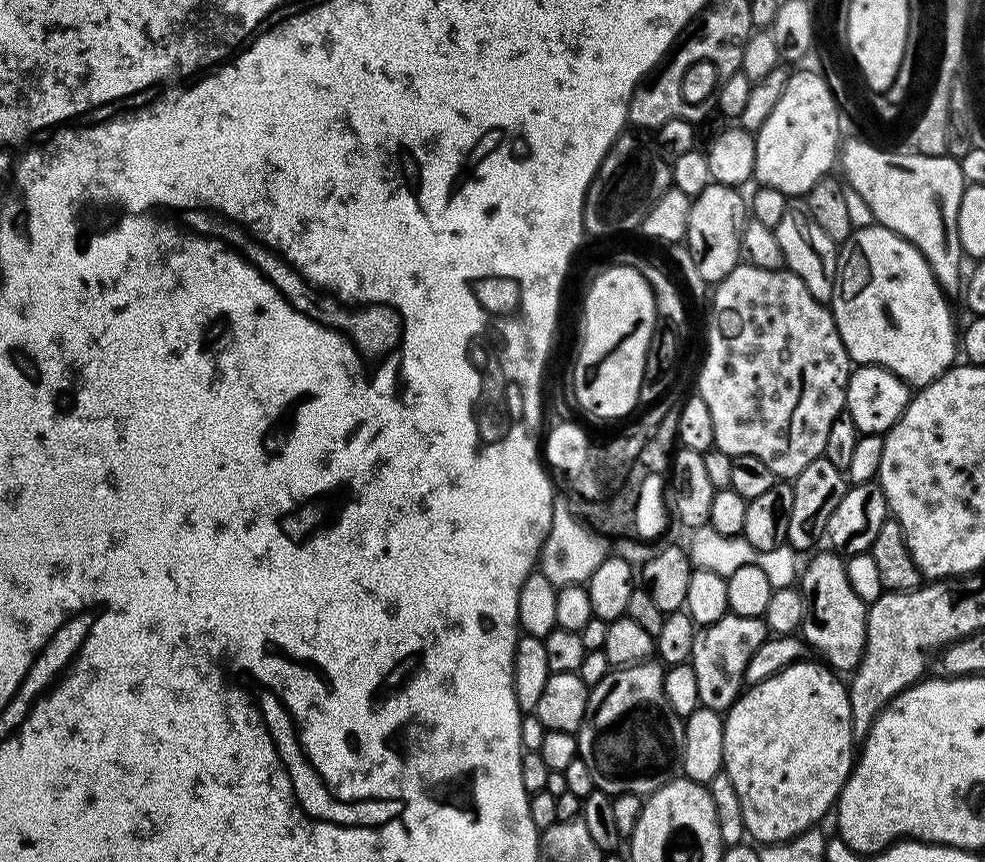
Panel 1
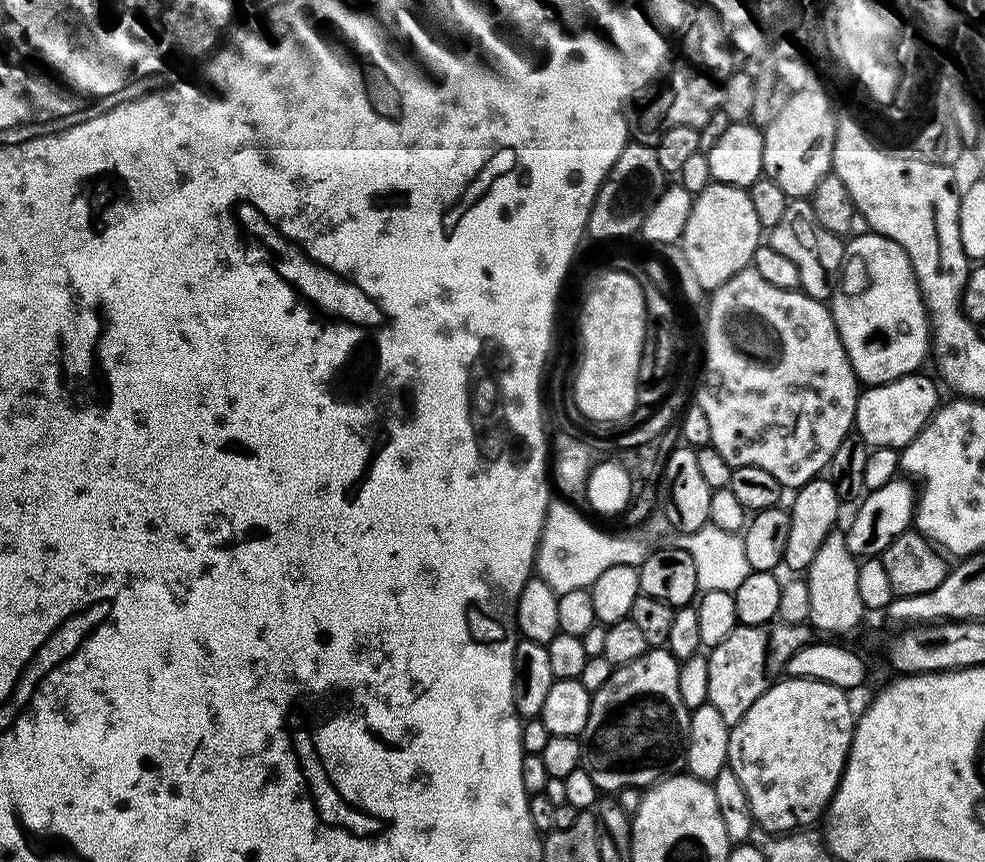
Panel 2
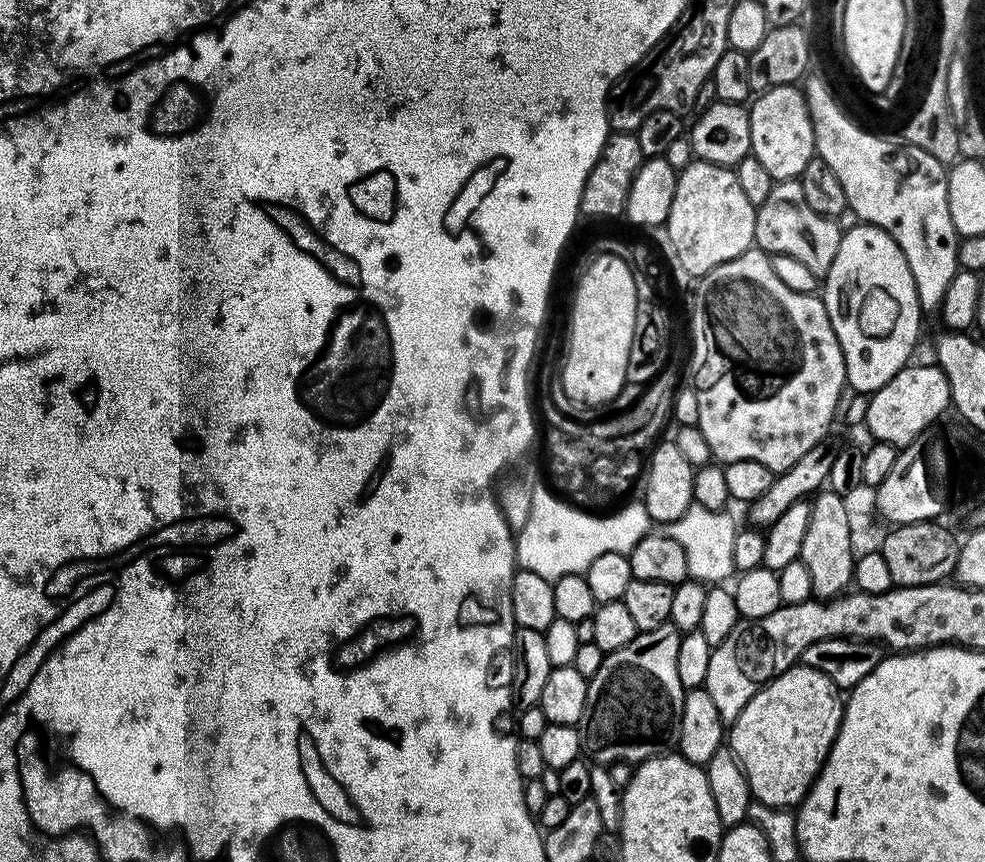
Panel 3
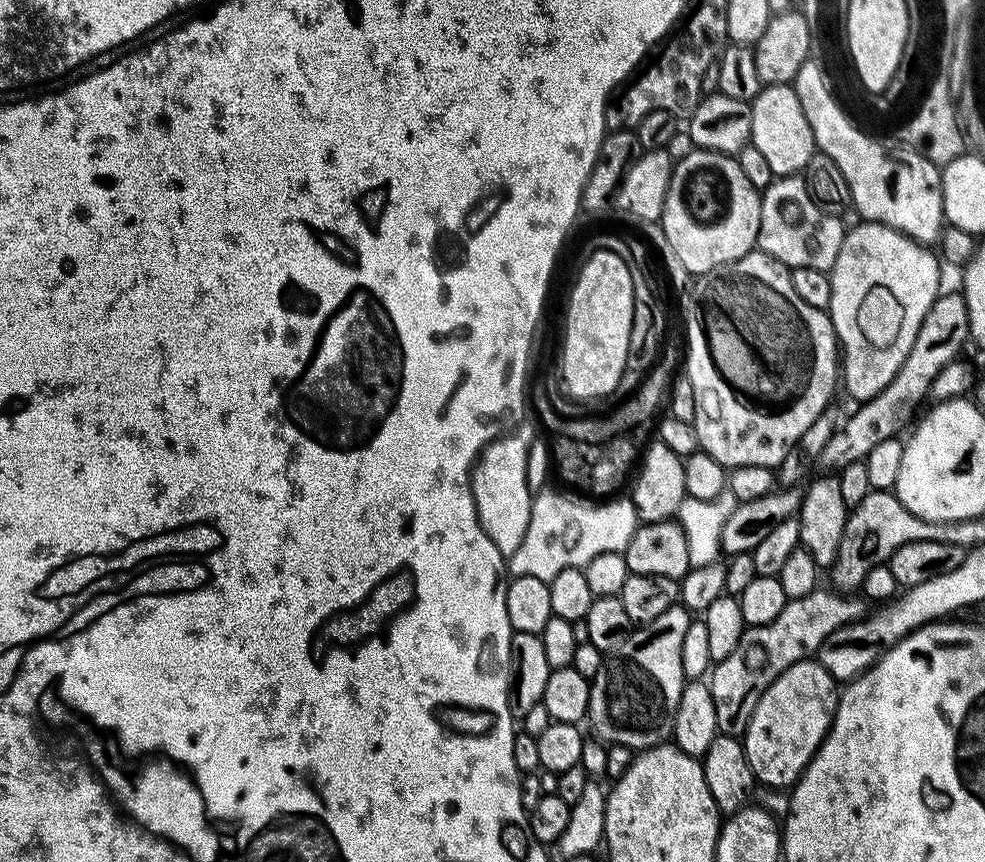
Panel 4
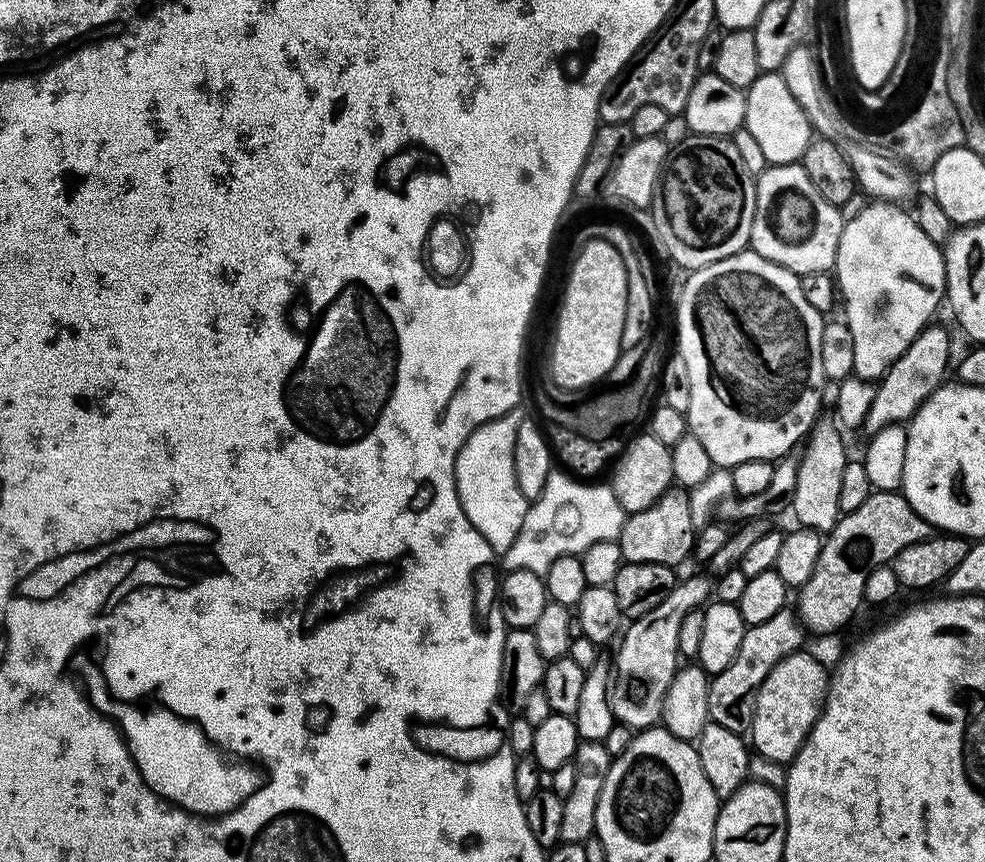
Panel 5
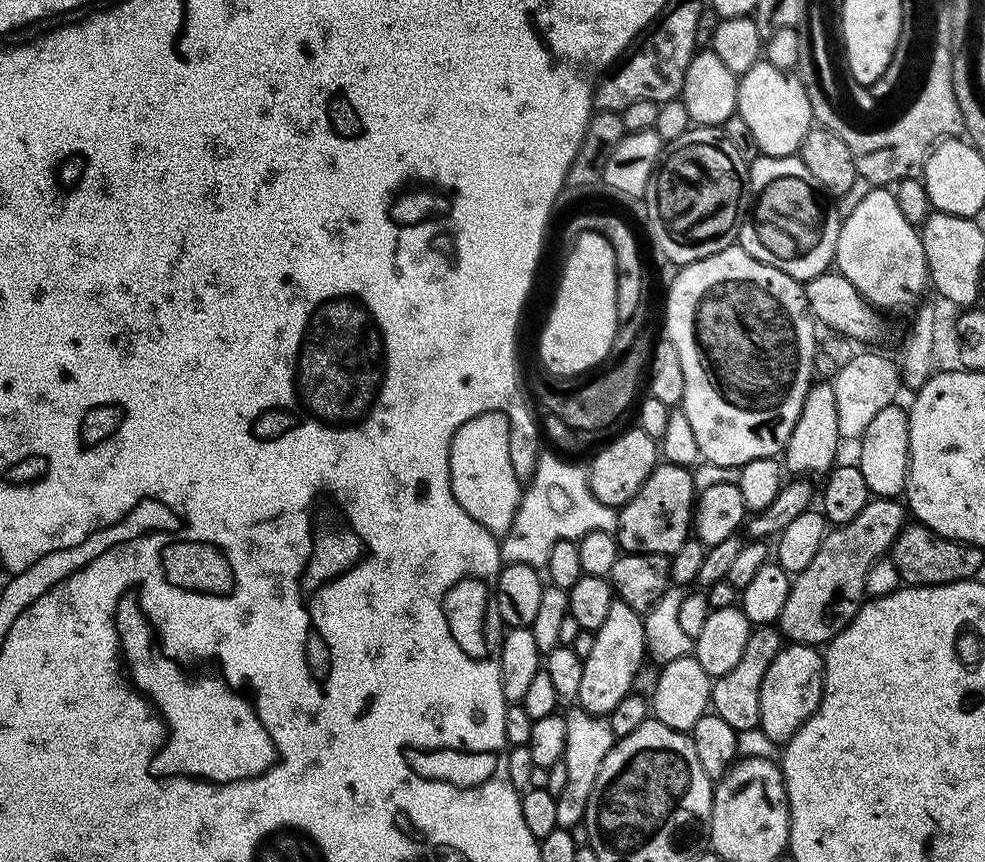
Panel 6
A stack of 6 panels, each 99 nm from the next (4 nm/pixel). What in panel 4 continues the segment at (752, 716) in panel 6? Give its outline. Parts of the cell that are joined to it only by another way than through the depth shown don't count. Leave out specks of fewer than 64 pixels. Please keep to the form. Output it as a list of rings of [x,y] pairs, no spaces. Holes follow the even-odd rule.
[[[815,590],[804,597],[789,599],[782,614],[778,614],[774,622],[745,627],[738,646],[734,646],[734,654],[715,661],[706,683],[714,698],[714,714],[718,714],[716,730],[719,735],[743,737],[767,688],[799,660],[815,657],[826,638],[834,634],[834,630],[853,624],[865,615],[863,599],[855,600],[857,597],[852,594],[827,591]]]

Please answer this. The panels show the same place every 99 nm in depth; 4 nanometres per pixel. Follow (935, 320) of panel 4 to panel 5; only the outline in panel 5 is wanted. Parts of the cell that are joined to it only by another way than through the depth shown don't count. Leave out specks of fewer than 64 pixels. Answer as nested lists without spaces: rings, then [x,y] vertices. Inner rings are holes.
[[[923,328],[910,342],[910,346],[888,367],[875,385],[873,404],[862,425],[865,433],[871,434],[891,424],[904,424],[920,409],[922,402],[934,394],[934,390],[945,383],[948,372],[948,355],[952,352],[952,340],[944,328]]]

